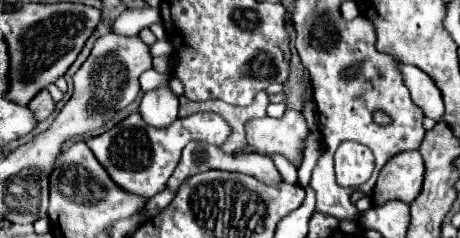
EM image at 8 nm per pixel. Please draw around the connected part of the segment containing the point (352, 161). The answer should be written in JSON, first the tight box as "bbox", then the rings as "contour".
{"bbox":[334,142,374,186],"contour":[[[342,142],[334,156],[336,180],[340,186],[360,186],[374,170],[372,152],[358,142]]]}

